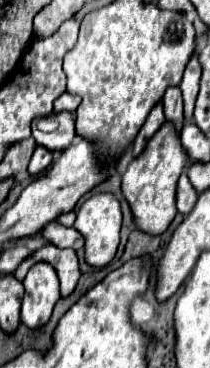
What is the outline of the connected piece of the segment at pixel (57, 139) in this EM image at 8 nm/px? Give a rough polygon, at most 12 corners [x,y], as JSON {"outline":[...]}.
{"outline":[[71,112],[52,113],[59,120],[55,132],[41,132],[33,122],[37,144],[65,150],[75,132],[75,116]]}

